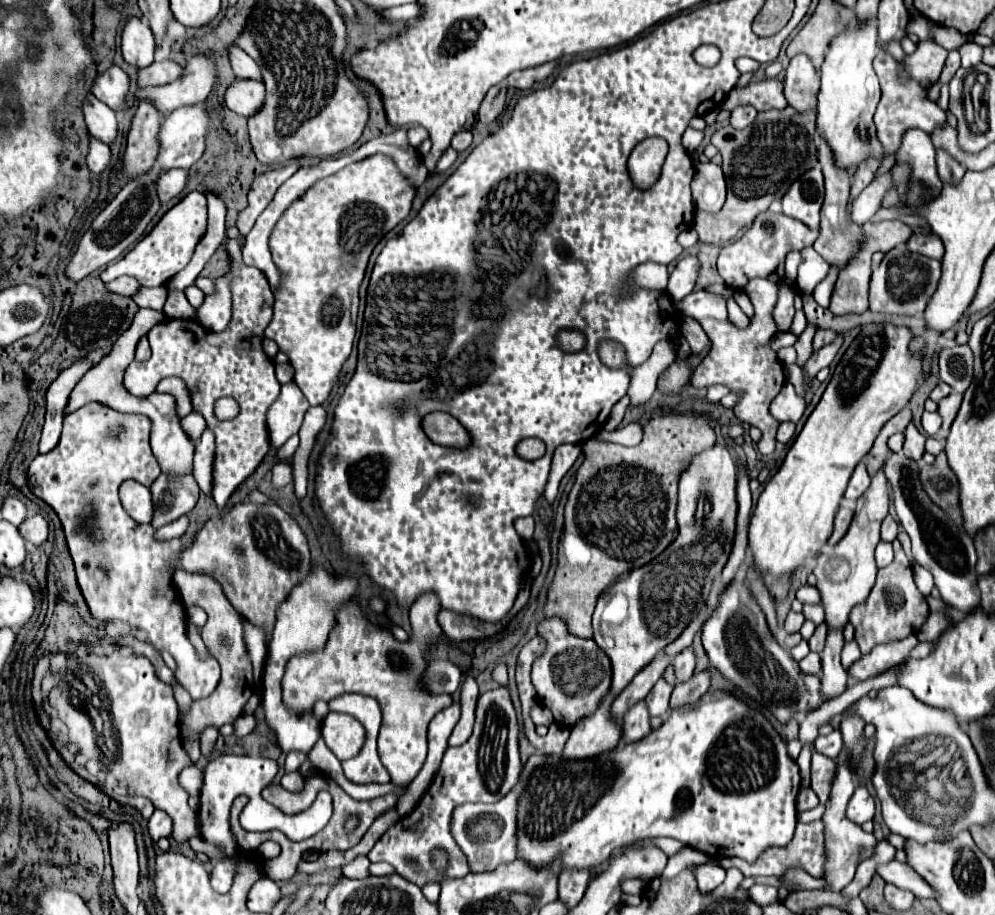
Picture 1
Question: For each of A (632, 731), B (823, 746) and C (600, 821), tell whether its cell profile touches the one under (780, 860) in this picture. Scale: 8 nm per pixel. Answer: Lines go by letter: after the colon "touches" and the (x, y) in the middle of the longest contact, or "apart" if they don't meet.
A: apart
B: apart
C: touches (761, 852)

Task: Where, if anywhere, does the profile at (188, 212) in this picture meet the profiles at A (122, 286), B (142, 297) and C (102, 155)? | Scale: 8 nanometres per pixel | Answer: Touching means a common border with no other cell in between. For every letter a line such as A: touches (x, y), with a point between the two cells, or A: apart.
A: touches (128, 276)
B: touches (153, 286)
C: apart

